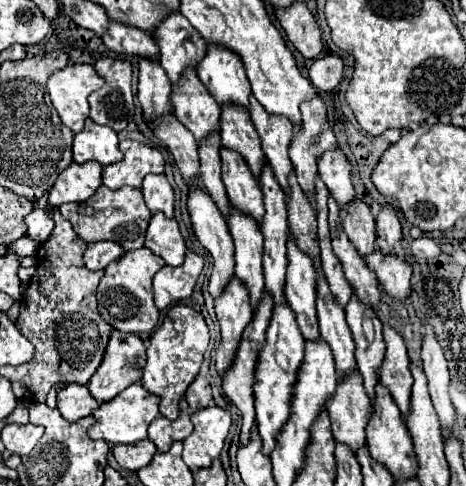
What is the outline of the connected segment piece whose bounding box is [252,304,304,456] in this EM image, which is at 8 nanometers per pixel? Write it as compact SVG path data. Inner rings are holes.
M276 304L272 310L270 324L266 328L266 344L260 350L256 368L254 368L254 406L256 406L256 420L258 420L258 430L264 442L264 454L268 456L272 448L276 446L276 434L284 426L284 422L290 418L290 392L296 382L298 368L304 358L304 336L298 330L294 310L288 304Z

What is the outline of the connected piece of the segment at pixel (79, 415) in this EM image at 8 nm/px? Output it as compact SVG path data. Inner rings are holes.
M68 384L58 392L58 410L68 422L78 422L92 414L98 408L98 402L90 396L86 386Z

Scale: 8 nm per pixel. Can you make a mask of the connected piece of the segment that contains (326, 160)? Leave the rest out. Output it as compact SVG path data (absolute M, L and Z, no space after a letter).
M340 148L334 152L324 152L318 156L318 174L328 186L330 194L336 198L340 208L354 200L354 186L350 180L350 162Z

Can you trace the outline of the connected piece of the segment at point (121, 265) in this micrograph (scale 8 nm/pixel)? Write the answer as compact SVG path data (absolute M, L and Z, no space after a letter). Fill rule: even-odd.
M148 248L132 250L120 256L118 260L110 262L104 270L104 278L98 286L98 310L100 316L106 318L112 328L120 332L152 332L158 324L160 312L154 306L152 298L152 276L164 266L164 260L160 260L156 254L152 254Z

